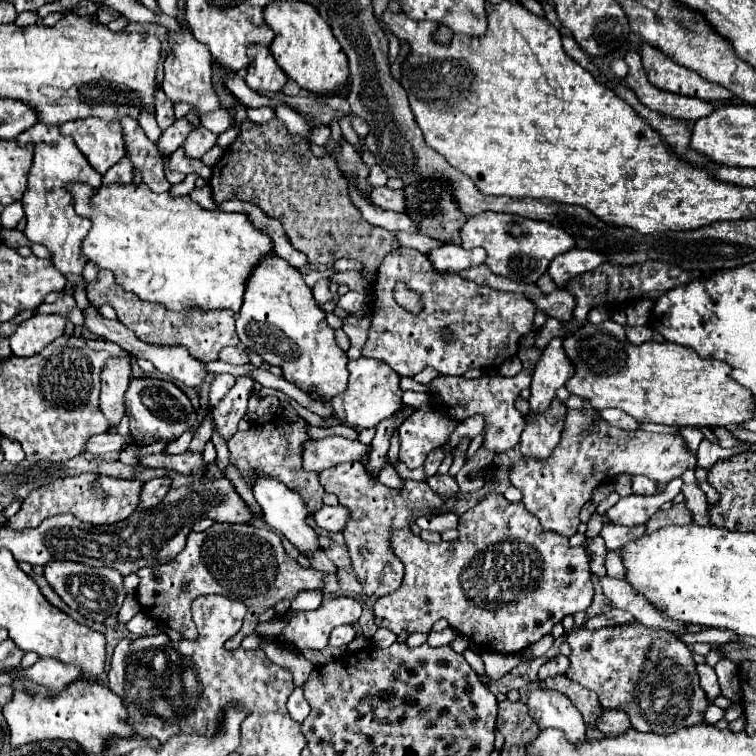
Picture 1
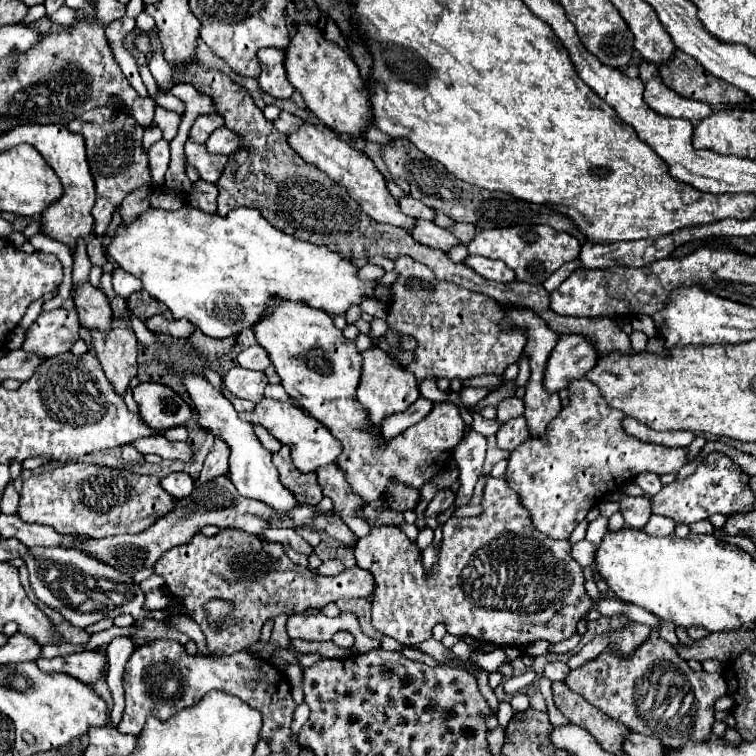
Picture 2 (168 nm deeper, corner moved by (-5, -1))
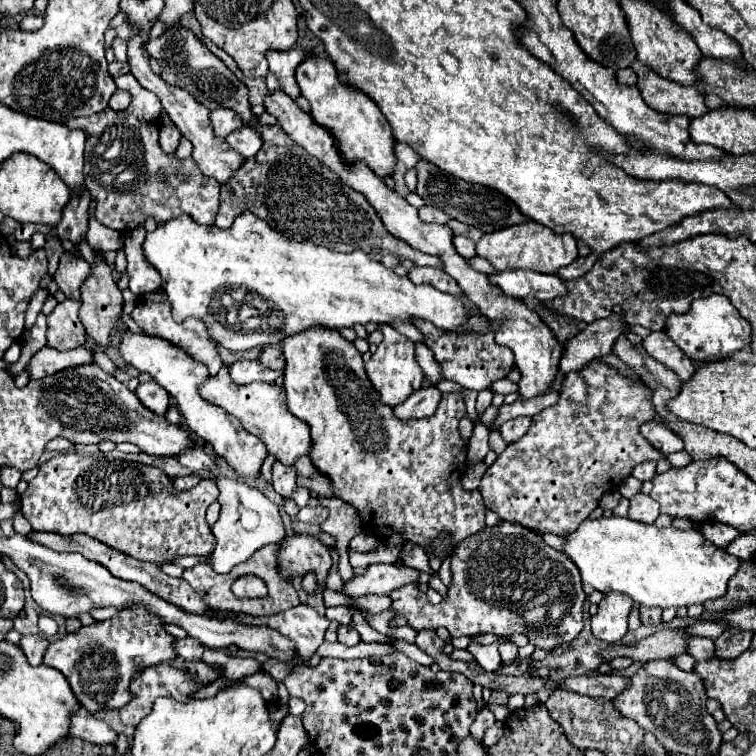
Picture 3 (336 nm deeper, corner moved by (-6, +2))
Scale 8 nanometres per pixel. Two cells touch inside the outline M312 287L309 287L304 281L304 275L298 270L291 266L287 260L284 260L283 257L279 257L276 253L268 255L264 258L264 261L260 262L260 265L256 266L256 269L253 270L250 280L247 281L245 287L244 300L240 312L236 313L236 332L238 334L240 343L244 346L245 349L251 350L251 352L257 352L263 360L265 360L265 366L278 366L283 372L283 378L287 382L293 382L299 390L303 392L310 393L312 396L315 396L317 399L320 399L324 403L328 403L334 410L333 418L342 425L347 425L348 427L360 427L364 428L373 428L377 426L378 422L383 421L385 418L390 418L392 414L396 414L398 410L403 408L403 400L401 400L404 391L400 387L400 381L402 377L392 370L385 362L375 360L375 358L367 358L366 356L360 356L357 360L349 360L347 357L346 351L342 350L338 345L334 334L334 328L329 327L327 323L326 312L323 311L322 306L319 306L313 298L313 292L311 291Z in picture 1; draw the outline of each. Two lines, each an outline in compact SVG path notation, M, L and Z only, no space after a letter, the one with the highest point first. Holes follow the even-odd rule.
M276 253L268 255L256 266L246 283L242 308L236 313L236 332L244 348L257 352L265 360L265 366L278 366L287 382L293 382L299 390L328 403L347 388L349 358L346 351L337 345L334 328L329 327L326 312L315 302L311 288L298 268L291 266Z
M360 356L357 360L349 360L347 368L349 379L346 390L328 401L334 410L333 418L341 422L340 424L348 427L357 426L362 429L373 428L378 422L390 418L392 414L396 414L403 408L401 397L404 391L400 387L402 377L385 362Z

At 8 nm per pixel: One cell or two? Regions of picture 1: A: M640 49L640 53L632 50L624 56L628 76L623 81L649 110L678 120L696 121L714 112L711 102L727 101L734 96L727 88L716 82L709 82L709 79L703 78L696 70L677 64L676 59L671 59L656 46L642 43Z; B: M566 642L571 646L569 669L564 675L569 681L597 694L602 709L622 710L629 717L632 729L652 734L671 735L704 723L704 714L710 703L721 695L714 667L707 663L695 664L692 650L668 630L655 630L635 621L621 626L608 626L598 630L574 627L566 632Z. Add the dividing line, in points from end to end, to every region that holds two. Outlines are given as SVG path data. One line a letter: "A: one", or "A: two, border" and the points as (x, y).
A: two, border (640, 53), (647, 78), (655, 86), (704, 99), (710, 103)
B: two, border (696, 664), (699, 684), (709, 703)

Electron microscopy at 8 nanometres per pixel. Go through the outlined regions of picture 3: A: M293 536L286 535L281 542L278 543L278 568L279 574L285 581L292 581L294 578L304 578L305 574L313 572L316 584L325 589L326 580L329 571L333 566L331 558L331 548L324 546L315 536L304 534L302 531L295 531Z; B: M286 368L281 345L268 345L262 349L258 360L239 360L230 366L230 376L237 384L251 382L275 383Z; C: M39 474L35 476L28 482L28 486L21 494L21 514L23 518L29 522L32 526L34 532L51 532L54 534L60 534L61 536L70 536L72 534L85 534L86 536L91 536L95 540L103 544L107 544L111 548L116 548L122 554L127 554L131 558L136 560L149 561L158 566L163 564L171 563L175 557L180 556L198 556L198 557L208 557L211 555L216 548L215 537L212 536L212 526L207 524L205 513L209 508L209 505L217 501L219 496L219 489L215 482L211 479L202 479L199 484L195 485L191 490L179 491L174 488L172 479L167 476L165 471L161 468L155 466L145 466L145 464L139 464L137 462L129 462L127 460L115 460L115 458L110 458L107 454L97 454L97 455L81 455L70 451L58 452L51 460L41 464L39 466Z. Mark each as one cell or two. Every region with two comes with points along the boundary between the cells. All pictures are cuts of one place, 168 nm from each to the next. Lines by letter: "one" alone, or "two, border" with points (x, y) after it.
A: one
B: two, border (257, 362), (270, 367), (282, 372)
C: one

